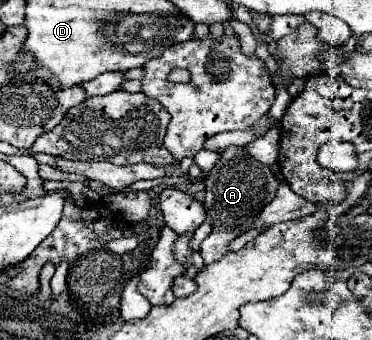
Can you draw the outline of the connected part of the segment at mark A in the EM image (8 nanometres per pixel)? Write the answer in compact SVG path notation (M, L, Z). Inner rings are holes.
M230 145L220 153L218 163L206 177L204 207L208 213L208 221L212 223L212 233L200 245L200 253L202 253L202 259L206 265L224 257L230 251L228 245L238 235L242 235L254 227L254 221L260 215L260 211L264 209L264 205L268 205L274 199L278 185L280 185L280 181L272 175L270 167L260 163L258 159L254 159L252 155L248 155L246 147Z

